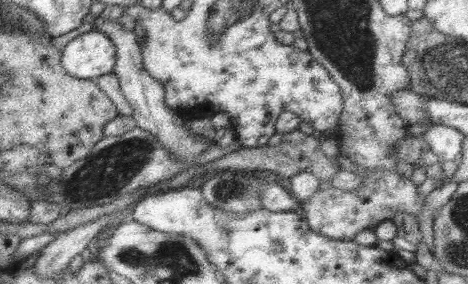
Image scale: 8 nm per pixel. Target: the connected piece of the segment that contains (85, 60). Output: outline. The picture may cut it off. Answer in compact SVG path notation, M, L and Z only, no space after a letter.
M88 31L71 39L61 49L62 69L73 78L95 81L99 76L108 75L116 63L116 52L111 40L101 32Z

